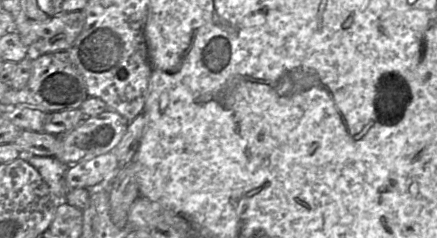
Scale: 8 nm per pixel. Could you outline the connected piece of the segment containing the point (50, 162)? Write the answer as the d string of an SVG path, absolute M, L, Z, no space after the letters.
M22 151L19 157L26 160L40 173L49 186L56 208L62 202L66 202L65 195L68 190L64 183L64 175L69 165L60 162L55 157L36 156Z

